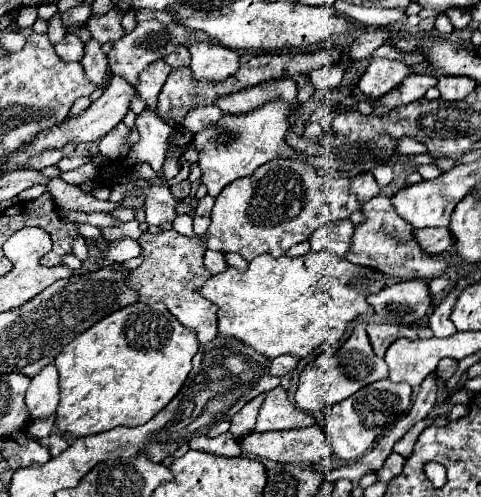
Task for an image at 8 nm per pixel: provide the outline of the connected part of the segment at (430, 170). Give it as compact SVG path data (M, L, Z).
M434 164L419 165L416 167L415 171L421 174L423 180L434 180L437 176L444 172Z

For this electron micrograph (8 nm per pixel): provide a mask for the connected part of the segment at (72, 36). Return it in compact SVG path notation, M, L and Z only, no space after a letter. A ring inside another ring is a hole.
M67 32L65 38L55 44L55 52L59 54L59 58L63 58L63 62L79 62L83 56L83 42L75 32Z

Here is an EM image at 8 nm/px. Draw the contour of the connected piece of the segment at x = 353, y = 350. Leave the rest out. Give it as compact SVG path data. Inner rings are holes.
M357 324L353 334L345 340L345 344L335 354L319 354L313 362L309 362L303 368L303 372L299 376L297 392L295 392L295 402L301 410L315 414L323 408L329 408L329 406L349 398L363 386L373 384L383 378L389 378L389 368L387 368L385 360L373 352L369 336L365 332L365 324Z

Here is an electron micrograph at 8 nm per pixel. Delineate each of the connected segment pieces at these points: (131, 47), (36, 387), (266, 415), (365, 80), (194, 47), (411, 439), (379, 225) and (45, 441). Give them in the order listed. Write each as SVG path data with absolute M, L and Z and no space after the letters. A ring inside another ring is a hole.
M147 20L147 22L139 22L135 26L133 32L125 34L121 40L117 40L109 52L109 66L111 72L125 78L133 88L139 86L139 74L155 60L163 60L165 56L169 56L171 52L175 52L179 46L185 46L191 38L191 32L179 24L179 22L171 22L171 24L163 24L159 20Z
M53 364L43 368L33 380L25 394L25 404L31 412L31 418L53 418L57 416L59 406L59 374Z
M277 386L267 392L267 398L259 410L255 432L275 432L275 430L295 430L295 428L307 428L317 424L317 420L311 414L305 414L297 410L289 398L287 392Z
M373 58L369 68L365 70L365 74L359 80L359 90L365 96L383 96L389 90L393 90L395 86L401 84L401 80L413 72L409 66L405 66L403 62L397 60L385 60L385 58Z
M195 42L189 46L191 72L197 80L223 82L239 70L239 54L215 42Z
M440 416L434 417L427 417L421 422L417 422L395 446L393 446L393 450L397 452L397 454L401 454L401 456L405 456L405 458L409 458L411 456L411 452L413 452L413 446L415 446L415 440L417 440L417 436L425 430L428 426L430 426L435 419L439 418Z
M373 196L371 200L367 200L363 204L363 214L367 220L363 226L355 228L351 252L347 252L345 256L349 262L369 266L375 272L383 272L399 280L433 280L451 268L451 262L445 254L427 254L419 246L413 234L415 228L411 228L411 224L407 224L395 214L395 210L391 208L391 200L387 196Z
M49 434L47 438L41 438L39 444L43 444L43 446L49 450L51 456L59 456L59 454L69 446L69 444L65 442L65 438L59 436L59 434Z

